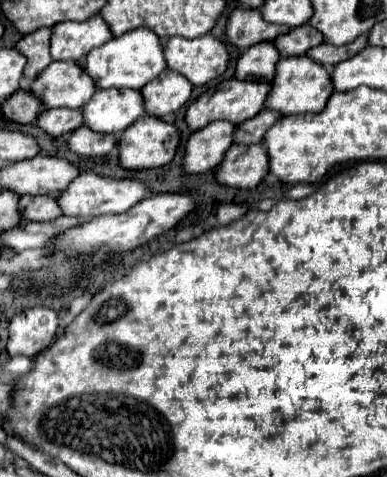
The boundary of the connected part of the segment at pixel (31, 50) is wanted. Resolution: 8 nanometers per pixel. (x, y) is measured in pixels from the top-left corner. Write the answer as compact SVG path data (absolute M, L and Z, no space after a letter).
M38 29L24 35L16 43L16 51L20 51L26 57L26 67L24 67L26 79L36 79L36 75L48 63L52 63L52 57L48 55L48 35L50 35L50 29Z

